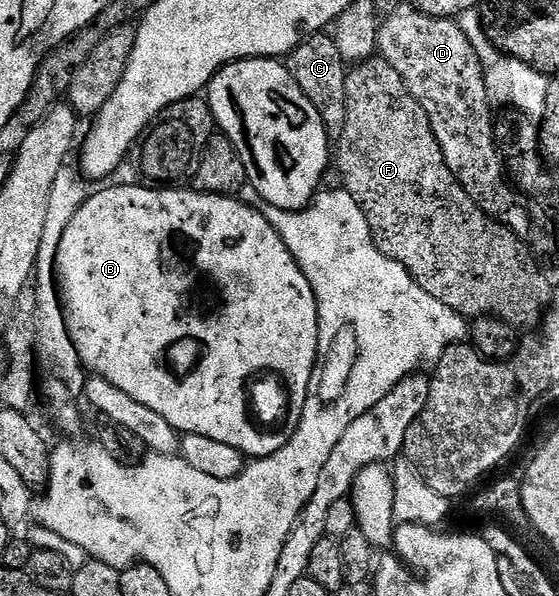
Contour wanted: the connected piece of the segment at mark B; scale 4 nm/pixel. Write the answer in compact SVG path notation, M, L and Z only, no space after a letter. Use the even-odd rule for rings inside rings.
M152 185L143 186L105 186L104 191L98 192L97 195L96 192L89 194L83 205L70 217L70 225L66 225L66 233L62 233L62 241L58 245L58 253L56 254L56 285L60 289L60 302L64 308L64 317L70 333L70 341L74 341L74 349L78 349L78 357L81 363L93 376L110 381L110 385L114 385L114 389L122 389L122 393L126 393L129 397L134 397L134 401L139 401L141 405L146 405L146 409L154 409L154 413L159 413L160 416L166 417L166 421L170 421L170 425L177 433L210 437L213 441L222 441L222 445L230 445L234 449L241 451L246 457L267 457L272 455L279 447L288 442L288 438L293 433L294 425L299 423L300 414L304 412L304 405L307 403L310 394L314 368L317 366L318 321L316 320L316 298L314 297L314 291L310 289L310 281L306 281L306 277L302 273L300 266L294 261L290 249L286 249L282 237L278 237L274 225L270 225L270 221L266 221L266 217L262 217L262 213L258 213L253 207L247 207L240 202L239 198L232 195L206 195L202 191L191 189L176 191L180 189L157 189ZM183 339L185 365L192 367L200 359L200 368L197 371L184 371L180 375L180 370L183 369L184 363L180 360L179 353L172 346L175 343L182 342Z

